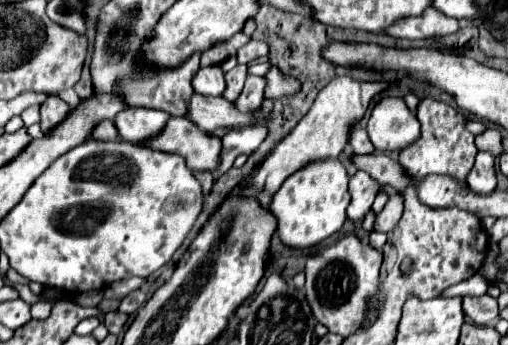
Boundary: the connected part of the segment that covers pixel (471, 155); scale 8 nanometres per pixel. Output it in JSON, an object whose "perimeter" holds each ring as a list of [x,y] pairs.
{"perimeter":[[[425,98],[421,100],[417,108],[417,118],[421,122],[421,138],[413,144],[401,150],[399,164],[411,178],[425,178],[427,174],[447,174],[459,178],[459,182],[467,182],[467,174],[471,172],[471,166],[475,162],[475,154],[479,152],[473,134],[465,130],[465,116],[451,108],[445,102]]]}

